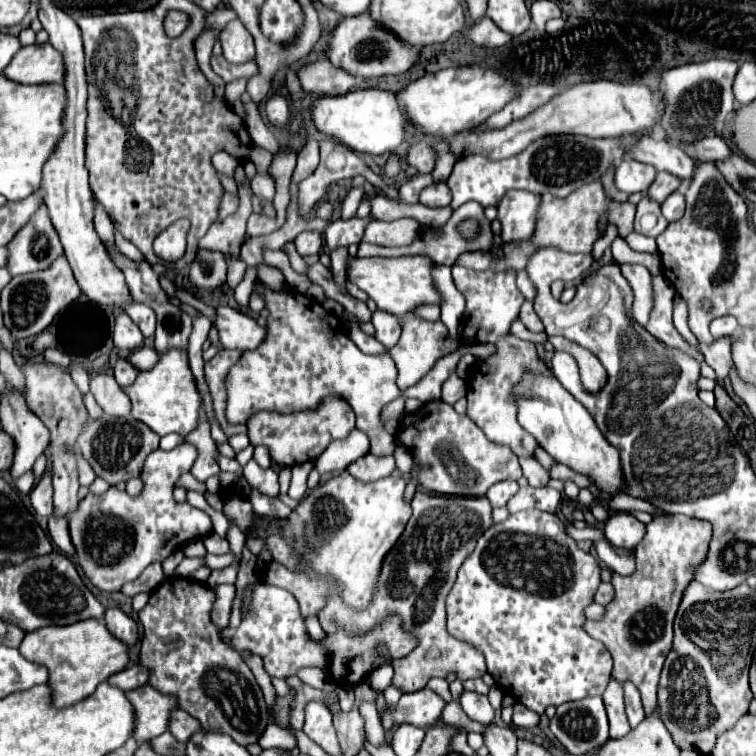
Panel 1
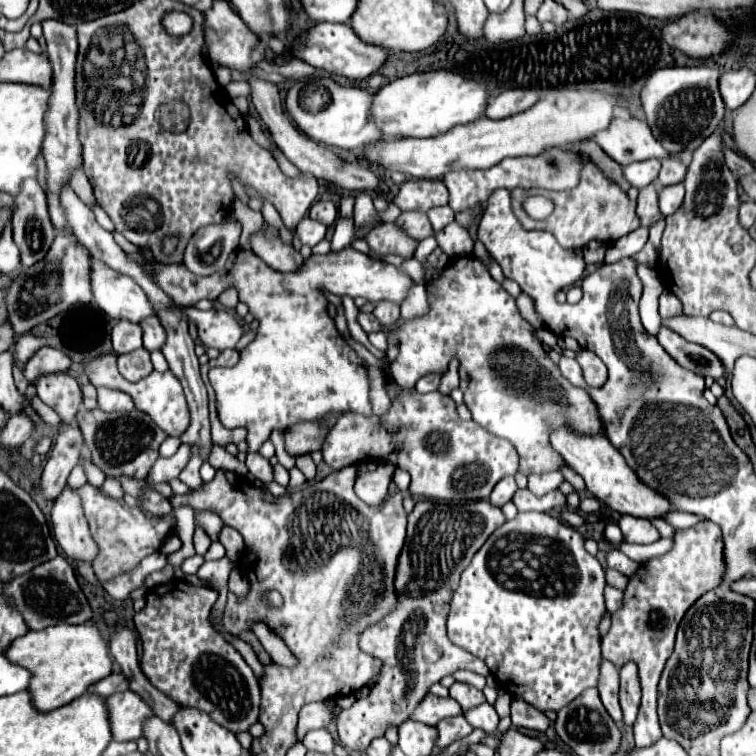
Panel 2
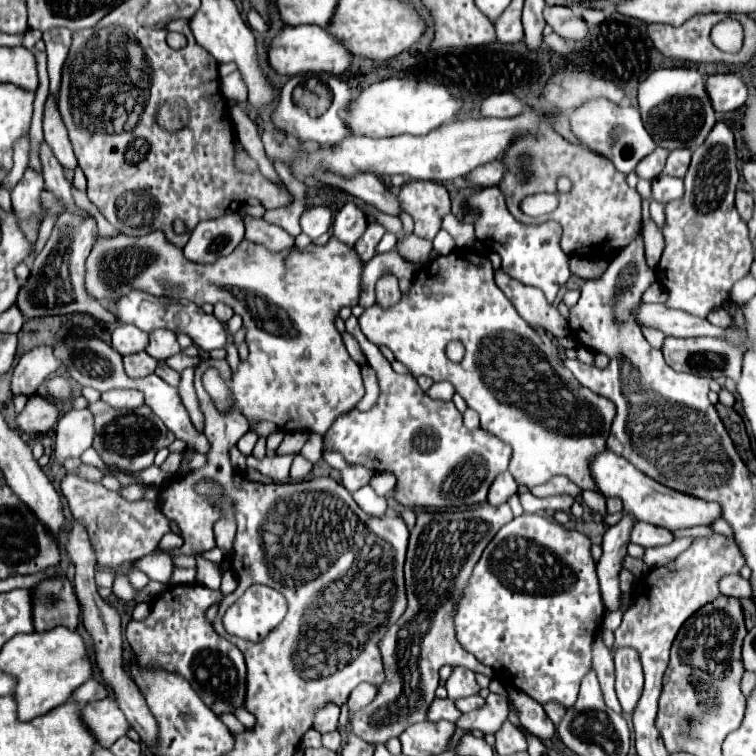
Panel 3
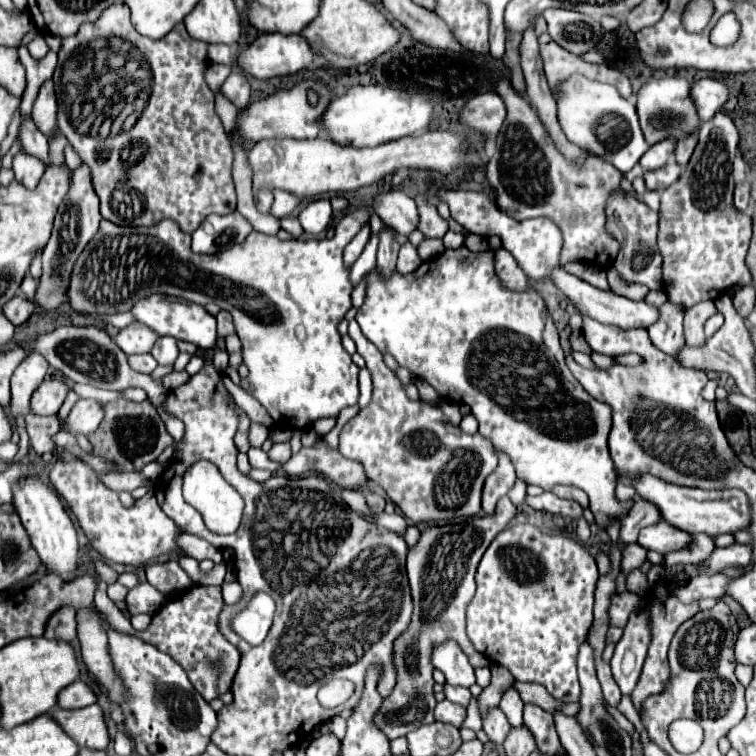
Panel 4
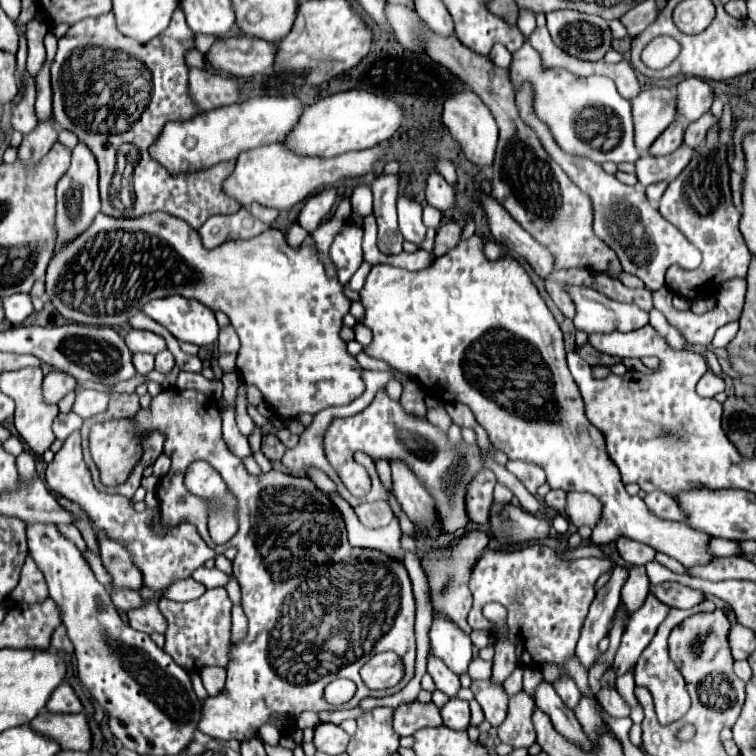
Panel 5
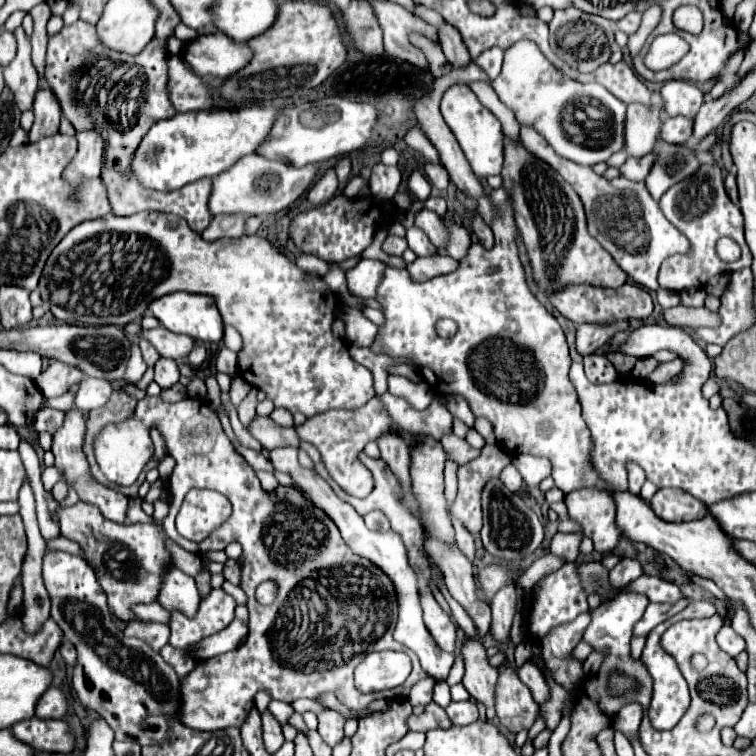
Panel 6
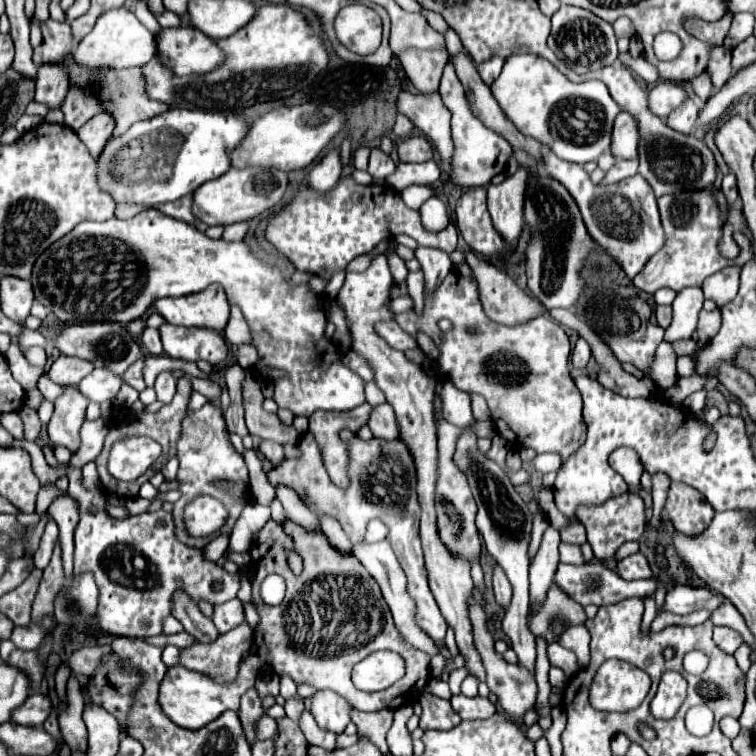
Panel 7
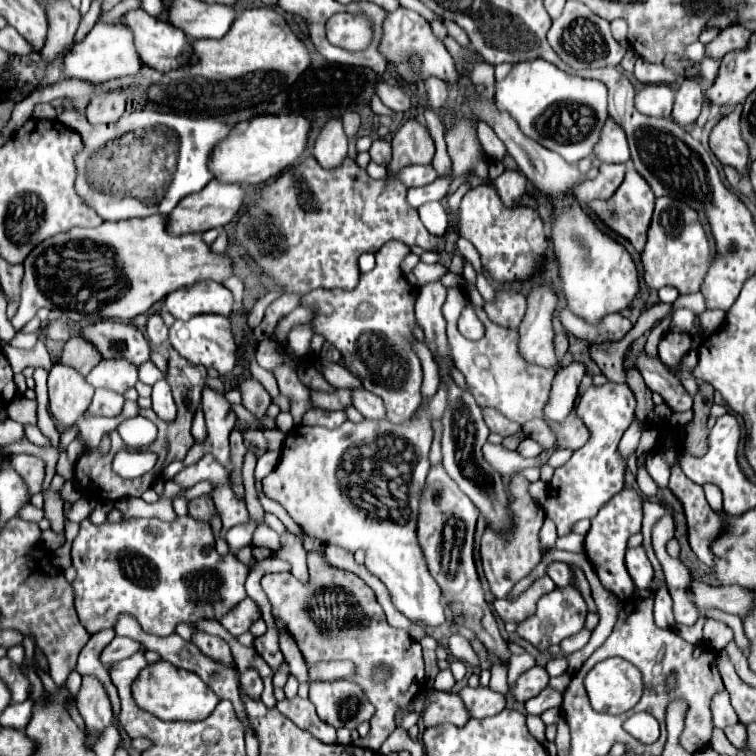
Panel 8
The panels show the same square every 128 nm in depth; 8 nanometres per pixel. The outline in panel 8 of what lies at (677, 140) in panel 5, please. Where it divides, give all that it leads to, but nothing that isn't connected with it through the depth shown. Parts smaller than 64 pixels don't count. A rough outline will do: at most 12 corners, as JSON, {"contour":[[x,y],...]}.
{"contour":[[684,78],[676,90],[672,120],[684,128],[700,116],[702,90]]}

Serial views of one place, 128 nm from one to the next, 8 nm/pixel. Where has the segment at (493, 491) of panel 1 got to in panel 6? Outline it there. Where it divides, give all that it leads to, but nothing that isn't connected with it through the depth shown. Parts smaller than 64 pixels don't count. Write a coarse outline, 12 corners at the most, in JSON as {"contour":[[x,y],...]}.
{"contour":[[498,444],[458,468],[452,506],[468,532],[482,530],[482,490],[512,455]]}

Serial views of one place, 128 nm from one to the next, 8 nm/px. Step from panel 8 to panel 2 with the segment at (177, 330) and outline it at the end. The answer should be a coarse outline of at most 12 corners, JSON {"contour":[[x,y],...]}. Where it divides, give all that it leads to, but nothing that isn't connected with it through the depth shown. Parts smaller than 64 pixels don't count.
{"contour":[[130,320],[112,328],[116,354],[142,346],[142,328]]}

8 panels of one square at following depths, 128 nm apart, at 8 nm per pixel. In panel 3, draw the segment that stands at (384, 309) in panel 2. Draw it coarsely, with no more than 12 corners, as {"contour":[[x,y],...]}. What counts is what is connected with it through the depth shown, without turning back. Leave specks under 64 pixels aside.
{"contour":[[382,276],[376,282],[376,304],[392,308],[402,298],[398,280]]}

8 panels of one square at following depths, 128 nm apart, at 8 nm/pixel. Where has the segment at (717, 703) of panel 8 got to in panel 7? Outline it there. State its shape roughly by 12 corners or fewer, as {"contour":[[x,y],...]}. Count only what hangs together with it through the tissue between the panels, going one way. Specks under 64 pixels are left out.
{"contour":[[724,718],[720,730],[734,740],[740,732],[736,718]]}

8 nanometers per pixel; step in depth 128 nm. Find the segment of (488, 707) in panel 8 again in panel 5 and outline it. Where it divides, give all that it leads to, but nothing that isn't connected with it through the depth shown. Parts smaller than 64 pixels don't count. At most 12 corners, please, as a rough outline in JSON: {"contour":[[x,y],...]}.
{"contour":[[450,700],[440,708],[452,730],[466,730],[470,708],[466,700]]}

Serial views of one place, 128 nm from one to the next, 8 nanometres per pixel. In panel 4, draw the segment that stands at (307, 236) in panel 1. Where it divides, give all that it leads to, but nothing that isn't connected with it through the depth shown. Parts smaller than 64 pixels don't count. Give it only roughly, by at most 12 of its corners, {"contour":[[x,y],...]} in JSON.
{"contour":[[330,200],[310,202],[298,214],[306,234],[322,236],[332,220]]}

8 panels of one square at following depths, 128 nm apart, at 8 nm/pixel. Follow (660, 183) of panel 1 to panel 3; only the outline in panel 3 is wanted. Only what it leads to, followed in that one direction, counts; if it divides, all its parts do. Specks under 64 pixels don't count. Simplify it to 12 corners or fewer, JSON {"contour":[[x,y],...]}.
{"contour":[[672,150],[664,174],[684,178],[690,150]]}

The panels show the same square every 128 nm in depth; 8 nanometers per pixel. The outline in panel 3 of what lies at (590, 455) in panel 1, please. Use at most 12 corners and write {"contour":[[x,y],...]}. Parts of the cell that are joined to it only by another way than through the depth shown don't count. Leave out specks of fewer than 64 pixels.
{"contour":[[604,450],[588,468],[624,512],[668,530],[708,526],[714,502],[670,490]]}

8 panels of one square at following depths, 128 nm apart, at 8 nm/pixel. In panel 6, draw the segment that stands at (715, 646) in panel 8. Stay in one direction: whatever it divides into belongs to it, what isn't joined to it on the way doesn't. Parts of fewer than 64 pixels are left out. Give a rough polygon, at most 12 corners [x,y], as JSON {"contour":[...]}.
{"contour":[[730,624],[718,632],[720,648],[730,656],[746,650],[746,642]]}

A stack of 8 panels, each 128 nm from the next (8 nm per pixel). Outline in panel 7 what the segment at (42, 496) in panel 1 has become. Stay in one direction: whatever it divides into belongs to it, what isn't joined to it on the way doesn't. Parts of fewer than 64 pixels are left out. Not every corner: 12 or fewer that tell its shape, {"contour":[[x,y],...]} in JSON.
{"contour":[[94,368],[78,390],[96,404],[116,398],[120,376]]}

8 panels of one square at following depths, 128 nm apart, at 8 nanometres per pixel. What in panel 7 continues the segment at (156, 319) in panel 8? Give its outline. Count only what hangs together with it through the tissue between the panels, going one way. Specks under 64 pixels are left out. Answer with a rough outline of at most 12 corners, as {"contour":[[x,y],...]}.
{"contour":[[158,330],[142,332],[142,346],[148,354],[160,356],[162,342]]}

